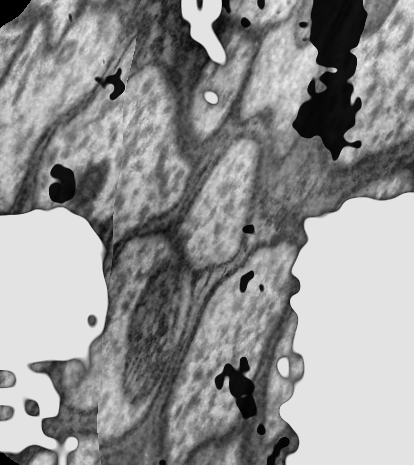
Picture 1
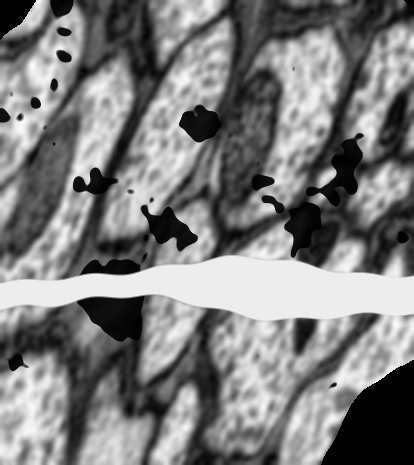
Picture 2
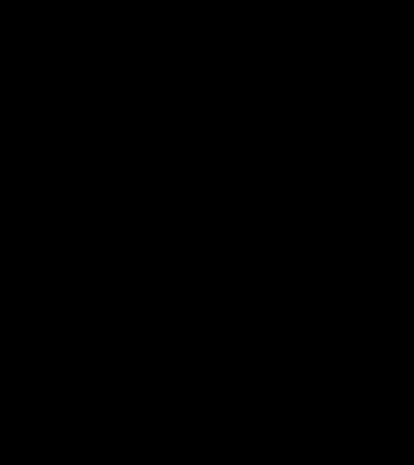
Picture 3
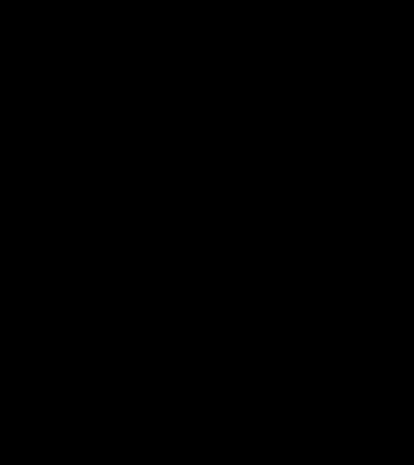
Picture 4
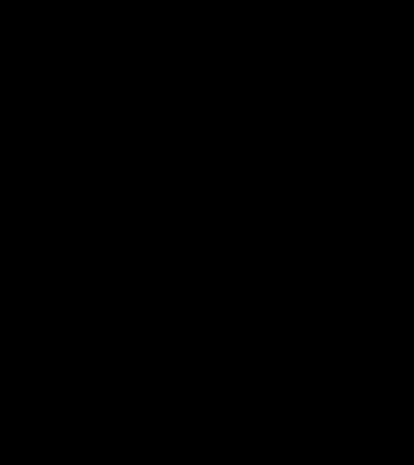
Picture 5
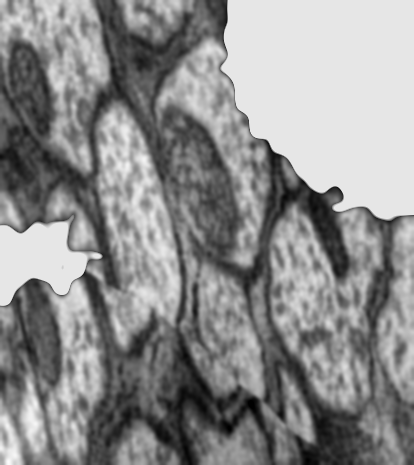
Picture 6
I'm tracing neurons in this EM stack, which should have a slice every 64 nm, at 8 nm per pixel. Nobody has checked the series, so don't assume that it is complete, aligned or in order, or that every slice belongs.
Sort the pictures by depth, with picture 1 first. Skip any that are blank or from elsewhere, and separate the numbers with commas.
1, 2, 6

